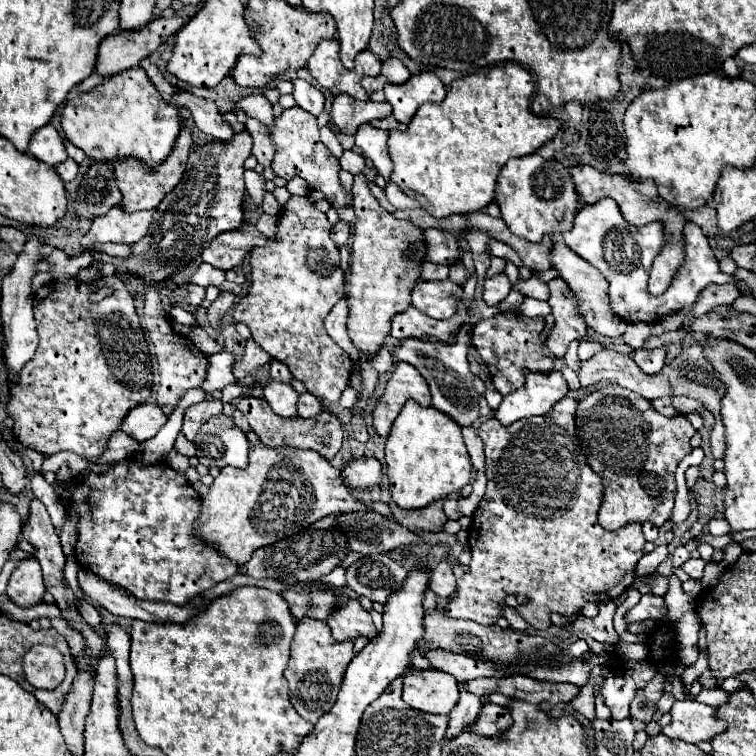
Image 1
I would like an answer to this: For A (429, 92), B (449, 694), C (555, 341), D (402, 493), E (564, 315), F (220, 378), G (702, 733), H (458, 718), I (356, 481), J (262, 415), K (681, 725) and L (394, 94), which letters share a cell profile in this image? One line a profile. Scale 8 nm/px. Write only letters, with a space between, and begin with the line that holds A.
A L
B
C E
D
F
G K
H
I
J

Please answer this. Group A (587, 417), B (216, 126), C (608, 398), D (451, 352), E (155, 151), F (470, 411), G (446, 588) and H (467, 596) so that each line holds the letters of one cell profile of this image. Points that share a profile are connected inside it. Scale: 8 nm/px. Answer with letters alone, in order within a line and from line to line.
A C
B
D F
E
G
H

